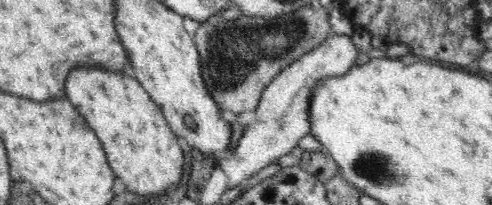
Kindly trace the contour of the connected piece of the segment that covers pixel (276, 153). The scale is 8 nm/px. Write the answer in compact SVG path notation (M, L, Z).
M329 33L321 45L303 54L273 78L261 93L255 121L244 129L235 151L216 157L214 165L229 179L226 189L241 186L260 169L275 163L298 146L299 139L310 133L308 109L312 87L326 77L347 73L358 59L357 51L351 36Z

